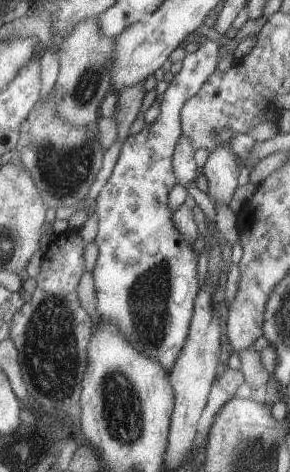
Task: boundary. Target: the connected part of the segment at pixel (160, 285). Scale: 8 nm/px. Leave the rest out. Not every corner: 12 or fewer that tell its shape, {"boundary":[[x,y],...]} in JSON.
{"boundary":[[200,39],[128,135],[95,200],[96,310],[171,371],[197,253],[167,193],[186,99],[216,69]]}

